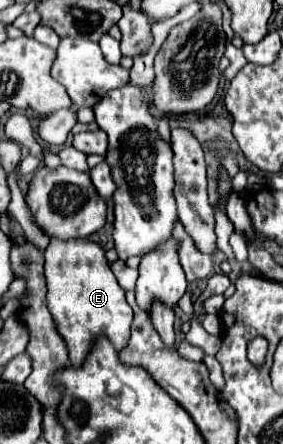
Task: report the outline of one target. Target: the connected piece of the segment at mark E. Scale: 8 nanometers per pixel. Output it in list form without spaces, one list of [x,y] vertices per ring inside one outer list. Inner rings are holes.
[[[51,238],[45,250],[45,278],[47,278],[47,306],[51,316],[55,318],[59,334],[65,338],[69,348],[69,360],[73,366],[81,364],[89,352],[89,346],[99,334],[105,334],[117,350],[121,350],[129,340],[129,328],[133,320],[133,310],[125,300],[125,290],[119,288],[109,262],[105,258],[105,248],[91,238],[75,238],[75,240],[59,240]]]

